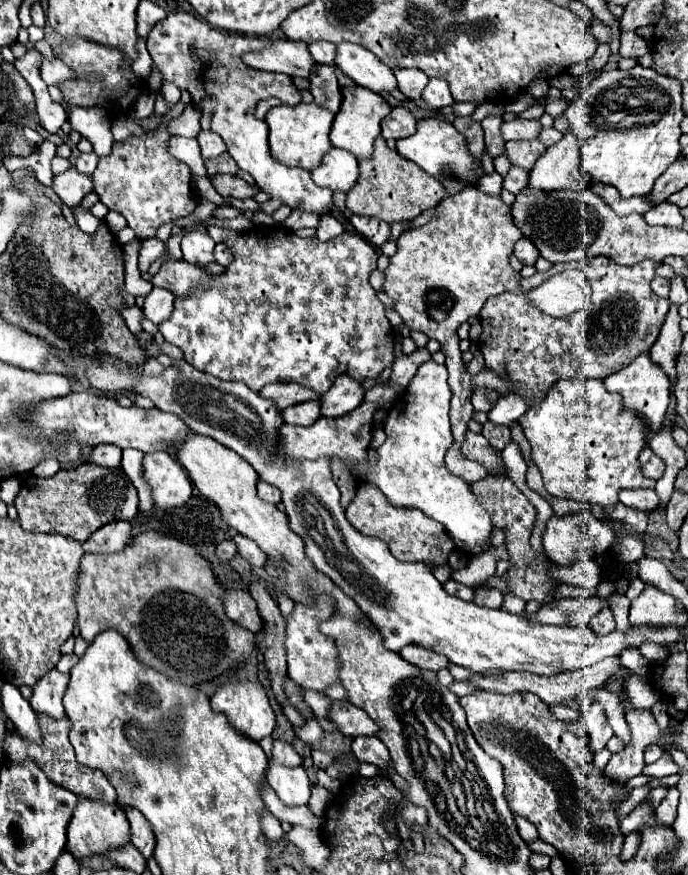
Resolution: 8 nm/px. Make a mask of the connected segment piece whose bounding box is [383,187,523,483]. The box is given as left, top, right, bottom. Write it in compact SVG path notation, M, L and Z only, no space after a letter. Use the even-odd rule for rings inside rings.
M467 187L461 193L447 197L437 205L435 219L427 225L411 229L397 239L397 253L391 257L385 269L383 291L393 299L393 309L401 315L403 323L413 329L437 339L441 351L447 355L445 367L449 371L451 399L451 433L453 445L445 455L447 469L467 483L487 477L487 469L477 461L469 461L461 453L461 437L465 437L467 421L473 415L471 405L471 375L465 371L465 363L459 351L457 329L469 317L475 317L483 303L491 295L519 289L521 275L509 265L513 245L523 233L511 223L511 209L501 197L489 197L475 187ZM461 423L461 425L457 425Z

